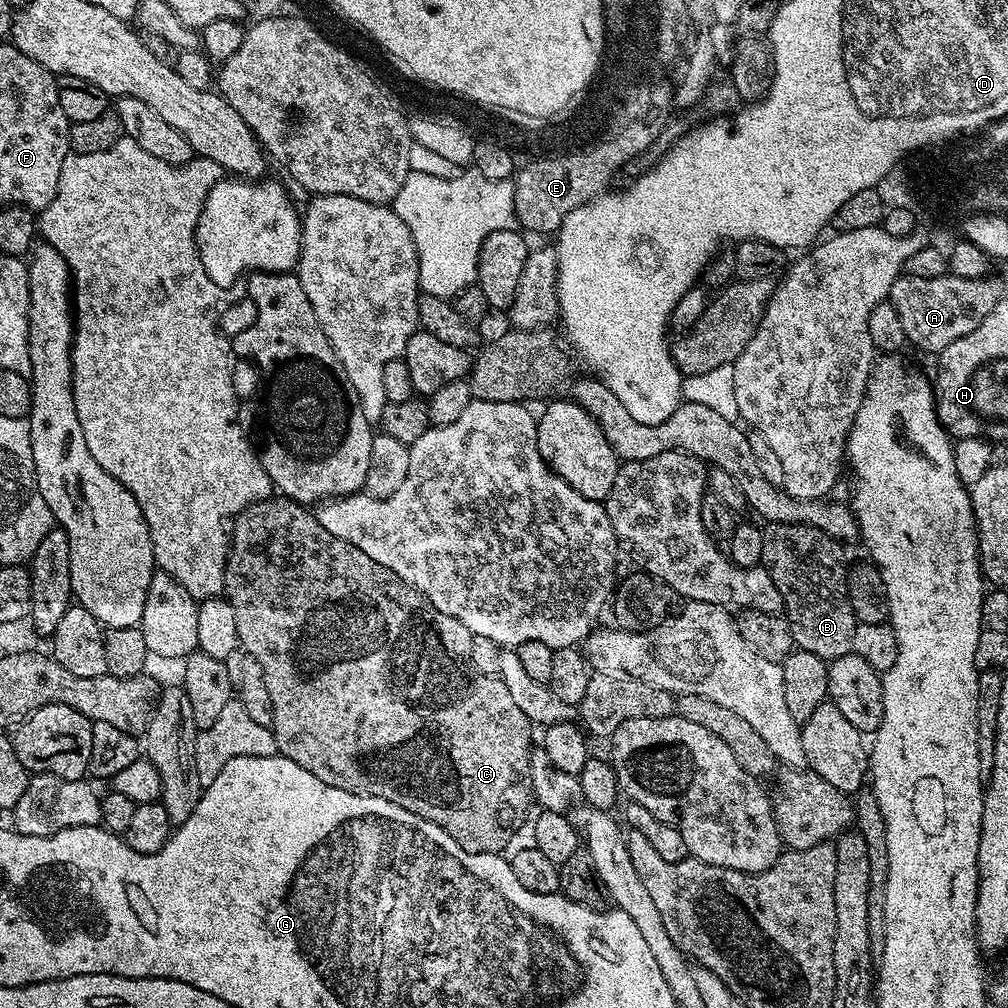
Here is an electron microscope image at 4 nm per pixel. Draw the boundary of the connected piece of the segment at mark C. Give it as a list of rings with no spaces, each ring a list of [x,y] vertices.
[[[279,494],[252,504],[231,525],[224,586],[226,599],[234,606],[240,648],[262,662],[266,690],[270,690],[272,703],[270,727],[276,736],[276,751],[279,755],[290,758],[290,762],[298,762],[302,770],[310,770],[310,774],[326,782],[326,786],[359,796],[386,798],[386,802],[394,802],[394,806],[402,806],[402,810],[410,810],[410,814],[418,814],[418,818],[434,822],[434,826],[446,830],[451,843],[470,854],[500,854],[505,851],[503,848],[515,838],[528,807],[534,804],[530,782],[534,728],[526,714],[518,710],[514,697],[510,695],[510,690],[506,690],[499,676],[478,674],[474,670],[470,662],[473,634],[469,628],[462,626],[456,616],[442,614],[442,610],[435,608],[416,588],[398,579],[394,573],[386,570],[386,566],[374,562],[370,554],[362,554],[358,546],[342,538],[334,538],[334,534],[330,534],[330,530],[318,522],[315,511]]]

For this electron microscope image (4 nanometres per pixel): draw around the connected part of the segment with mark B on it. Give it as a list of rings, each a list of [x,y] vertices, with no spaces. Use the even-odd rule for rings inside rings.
[[[769,524],[762,528],[762,558],[760,564],[774,578],[778,594],[782,594],[784,611],[782,613],[790,626],[793,645],[799,651],[818,654],[818,658],[834,661],[852,651],[854,630],[857,618],[848,601],[848,570],[844,564],[844,552],[841,541],[832,540],[825,532],[805,524]]]

